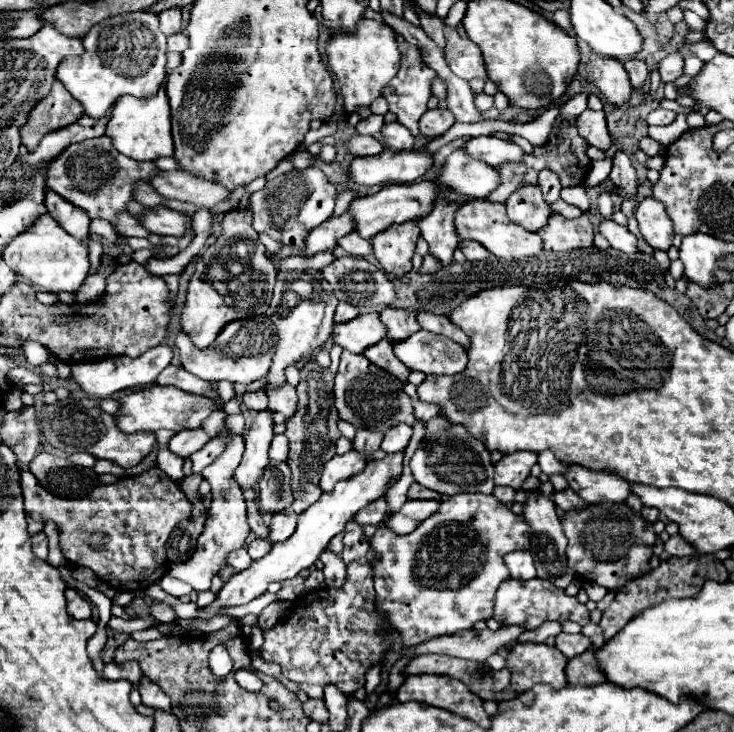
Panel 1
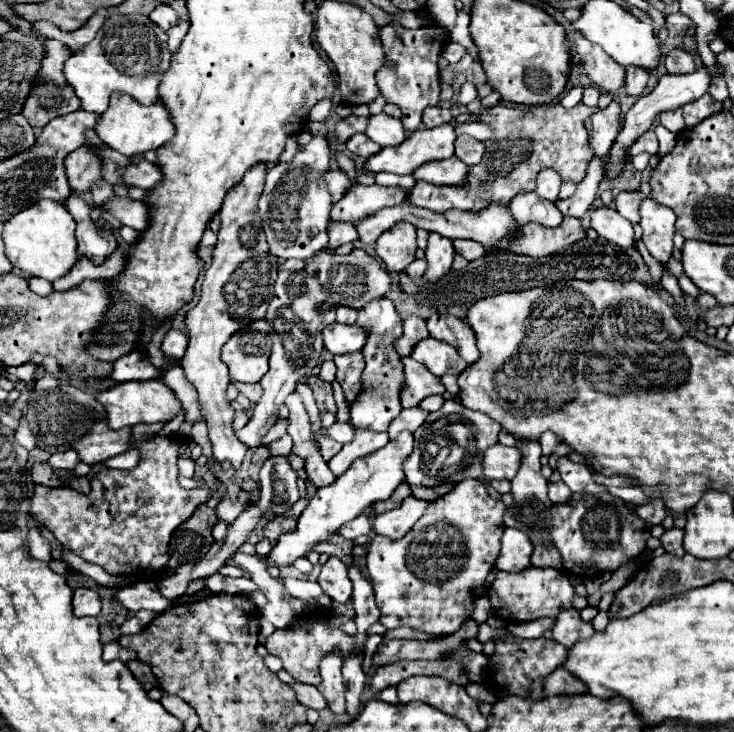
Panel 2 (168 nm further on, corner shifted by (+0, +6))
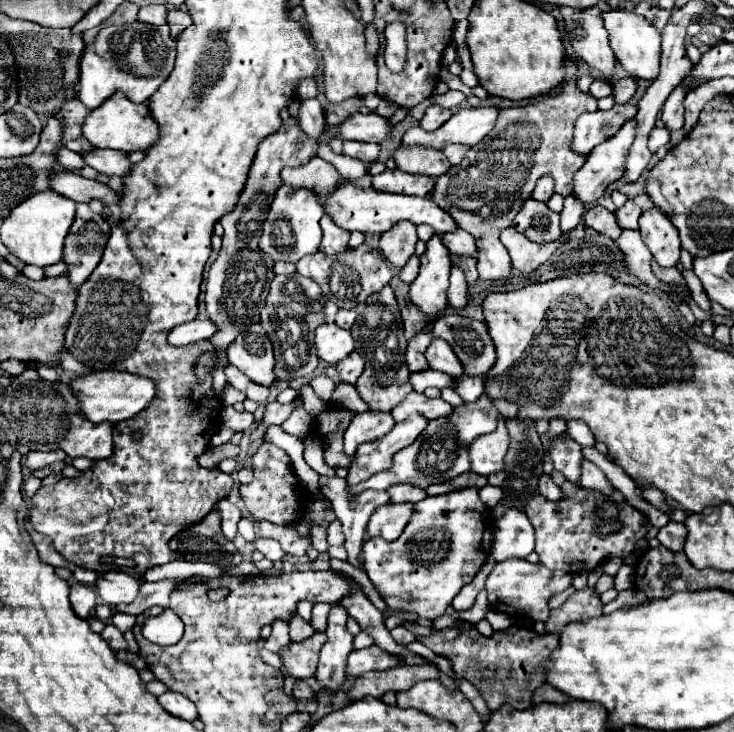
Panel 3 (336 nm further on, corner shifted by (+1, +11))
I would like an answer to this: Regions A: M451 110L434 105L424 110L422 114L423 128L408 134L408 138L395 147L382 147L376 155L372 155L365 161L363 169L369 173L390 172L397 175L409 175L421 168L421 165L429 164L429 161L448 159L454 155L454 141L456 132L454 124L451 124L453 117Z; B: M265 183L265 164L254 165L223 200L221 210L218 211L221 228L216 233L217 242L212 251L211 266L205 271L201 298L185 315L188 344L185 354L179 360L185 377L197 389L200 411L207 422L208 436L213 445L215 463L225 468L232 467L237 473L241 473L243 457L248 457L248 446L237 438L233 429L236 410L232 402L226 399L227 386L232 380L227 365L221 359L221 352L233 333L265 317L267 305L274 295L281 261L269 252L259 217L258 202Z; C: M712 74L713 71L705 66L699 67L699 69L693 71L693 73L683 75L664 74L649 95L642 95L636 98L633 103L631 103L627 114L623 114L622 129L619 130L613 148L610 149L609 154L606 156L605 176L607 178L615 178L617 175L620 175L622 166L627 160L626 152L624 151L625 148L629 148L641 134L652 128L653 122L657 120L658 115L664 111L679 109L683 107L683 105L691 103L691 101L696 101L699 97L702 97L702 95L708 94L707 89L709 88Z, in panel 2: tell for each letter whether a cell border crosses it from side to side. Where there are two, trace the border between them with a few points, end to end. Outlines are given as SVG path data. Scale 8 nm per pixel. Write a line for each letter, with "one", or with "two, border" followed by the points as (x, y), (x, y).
A: two, border (450, 124), (447, 123), (433, 128), (423, 127)
B: one
C: one

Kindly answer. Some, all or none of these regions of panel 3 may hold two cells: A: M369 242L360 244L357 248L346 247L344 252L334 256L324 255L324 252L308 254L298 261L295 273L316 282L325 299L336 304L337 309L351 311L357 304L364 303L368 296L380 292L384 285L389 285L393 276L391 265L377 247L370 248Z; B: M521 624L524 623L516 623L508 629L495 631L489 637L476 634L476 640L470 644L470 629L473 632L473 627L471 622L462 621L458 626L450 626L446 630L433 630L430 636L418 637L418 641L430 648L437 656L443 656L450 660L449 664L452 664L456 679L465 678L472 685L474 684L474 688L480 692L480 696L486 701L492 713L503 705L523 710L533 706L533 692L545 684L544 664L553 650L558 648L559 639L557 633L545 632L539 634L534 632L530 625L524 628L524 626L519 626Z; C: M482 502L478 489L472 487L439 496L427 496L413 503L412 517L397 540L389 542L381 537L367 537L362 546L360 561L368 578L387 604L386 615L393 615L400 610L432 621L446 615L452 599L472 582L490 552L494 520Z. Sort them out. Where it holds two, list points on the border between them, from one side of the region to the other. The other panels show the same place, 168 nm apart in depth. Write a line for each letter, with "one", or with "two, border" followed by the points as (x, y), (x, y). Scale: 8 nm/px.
A: one
B: one
C: one

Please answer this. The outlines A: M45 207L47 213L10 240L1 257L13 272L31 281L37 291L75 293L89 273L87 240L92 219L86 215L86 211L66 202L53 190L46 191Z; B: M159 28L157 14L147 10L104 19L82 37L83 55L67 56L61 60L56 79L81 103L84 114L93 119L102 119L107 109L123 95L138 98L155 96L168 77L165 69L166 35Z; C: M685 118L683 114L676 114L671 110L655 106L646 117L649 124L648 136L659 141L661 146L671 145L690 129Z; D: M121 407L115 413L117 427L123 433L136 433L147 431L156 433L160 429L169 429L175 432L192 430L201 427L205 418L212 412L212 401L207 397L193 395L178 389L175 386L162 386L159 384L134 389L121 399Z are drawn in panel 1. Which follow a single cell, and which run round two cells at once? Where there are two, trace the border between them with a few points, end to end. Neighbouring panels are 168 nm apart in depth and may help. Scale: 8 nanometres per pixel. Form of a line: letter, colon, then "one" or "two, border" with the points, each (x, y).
A: two, border (47, 212), (75, 238), (86, 241)
B: one
C: two, border (677, 114), (669, 124), (649, 126)
D: one

